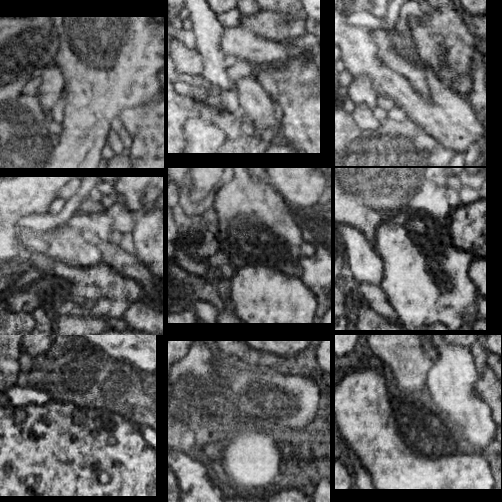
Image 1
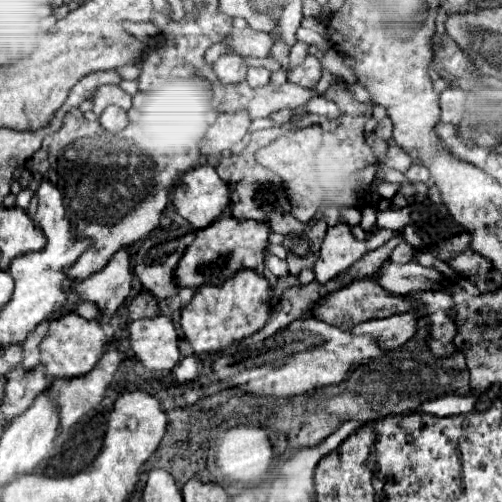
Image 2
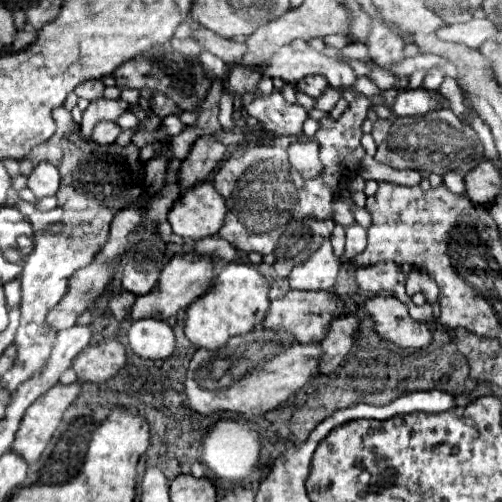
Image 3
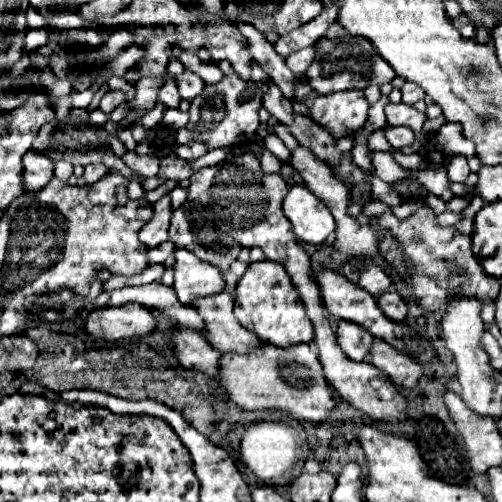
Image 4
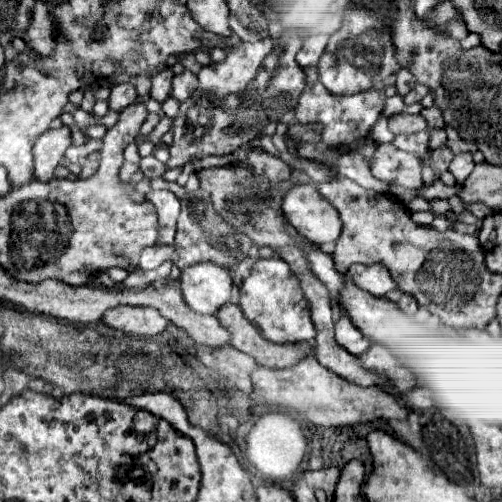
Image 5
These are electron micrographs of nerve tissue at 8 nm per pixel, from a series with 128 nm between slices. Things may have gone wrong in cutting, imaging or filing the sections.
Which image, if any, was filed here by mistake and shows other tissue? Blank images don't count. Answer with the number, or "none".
none

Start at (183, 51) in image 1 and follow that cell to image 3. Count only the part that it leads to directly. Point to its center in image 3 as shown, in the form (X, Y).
(313, 86)

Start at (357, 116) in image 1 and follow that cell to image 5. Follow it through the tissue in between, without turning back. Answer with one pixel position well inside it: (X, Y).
(416, 144)

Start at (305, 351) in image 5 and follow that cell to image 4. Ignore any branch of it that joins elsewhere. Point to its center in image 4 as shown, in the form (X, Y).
(227, 337)

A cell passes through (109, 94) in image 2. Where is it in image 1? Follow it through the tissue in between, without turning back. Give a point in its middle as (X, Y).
(360, 91)

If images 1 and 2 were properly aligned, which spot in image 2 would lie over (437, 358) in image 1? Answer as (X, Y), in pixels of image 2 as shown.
(62, 372)

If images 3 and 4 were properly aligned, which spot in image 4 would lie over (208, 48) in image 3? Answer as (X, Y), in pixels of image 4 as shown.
(293, 48)

